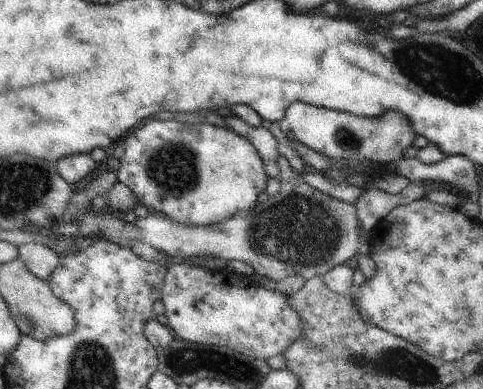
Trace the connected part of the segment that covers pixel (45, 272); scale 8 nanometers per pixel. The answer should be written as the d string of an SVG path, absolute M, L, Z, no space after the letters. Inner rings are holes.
M35 243L19 246L18 253L19 258L37 278L47 281L58 267L61 257L51 248Z

